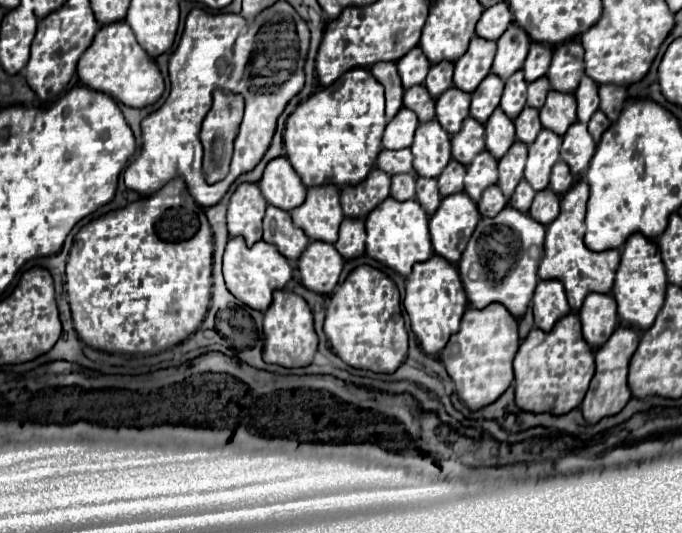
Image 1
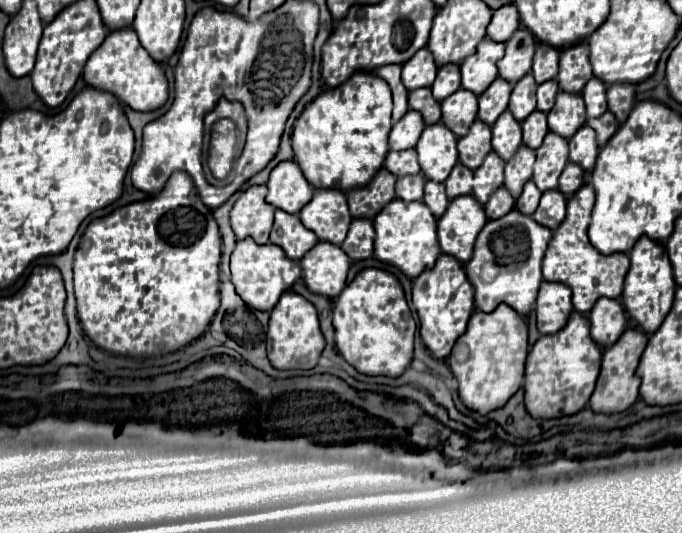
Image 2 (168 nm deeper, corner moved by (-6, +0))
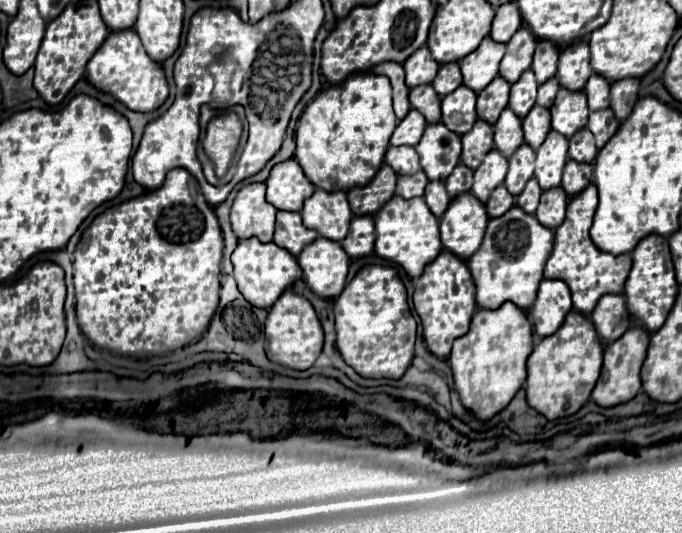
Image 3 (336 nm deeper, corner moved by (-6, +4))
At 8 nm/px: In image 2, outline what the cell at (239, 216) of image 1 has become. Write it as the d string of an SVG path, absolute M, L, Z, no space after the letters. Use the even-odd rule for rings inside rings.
M252 185L234 203L230 223L238 239L252 237L258 245L268 243L276 209L264 201L266 191L266 185Z

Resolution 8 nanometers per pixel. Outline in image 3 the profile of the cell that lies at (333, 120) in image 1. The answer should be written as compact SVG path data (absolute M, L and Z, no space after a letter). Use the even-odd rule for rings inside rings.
M354 73L344 83L320 91L304 109L296 123L294 159L316 187L324 191L350 191L372 181L384 161L394 127L396 115L392 111L388 77Z

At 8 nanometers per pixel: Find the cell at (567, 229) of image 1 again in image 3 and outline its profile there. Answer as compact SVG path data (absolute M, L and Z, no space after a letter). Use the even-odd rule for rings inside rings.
M590 183L584 191L580 191L576 197L572 197L568 201L566 219L554 231L554 235L556 235L554 237L554 249L552 249L548 263L546 263L546 269L544 269L546 279L560 279L570 287L574 309L584 313L584 315L592 313L592 309L596 307L596 303L602 295L622 293L626 277L628 277L630 267L632 267L630 253L624 253L624 255L604 253L592 243L588 229L592 225L596 205L598 205L598 191L596 191L594 183Z

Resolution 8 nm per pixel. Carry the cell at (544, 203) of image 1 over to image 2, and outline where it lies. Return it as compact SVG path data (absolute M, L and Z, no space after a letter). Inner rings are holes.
M558 189L542 193L540 205L532 219L554 231L564 221L564 217L566 217L566 197Z

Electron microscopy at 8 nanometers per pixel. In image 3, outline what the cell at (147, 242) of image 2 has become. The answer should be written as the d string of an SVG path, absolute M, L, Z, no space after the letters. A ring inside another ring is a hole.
M172 169L160 189L100 213L82 233L74 251L76 317L82 333L96 347L122 356L159 356L198 341L208 329L219 305L218 289L228 275L222 273L224 239L214 209L196 203L190 183L186 169Z

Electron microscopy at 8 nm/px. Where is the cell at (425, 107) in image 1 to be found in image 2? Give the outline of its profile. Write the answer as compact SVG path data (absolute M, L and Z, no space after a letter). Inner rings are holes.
M428 87L410 91L408 105L410 105L410 109L422 113L426 125L434 125L440 121L440 103L432 97L432 91Z

